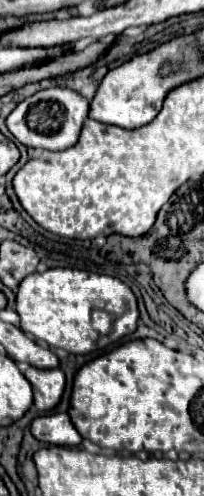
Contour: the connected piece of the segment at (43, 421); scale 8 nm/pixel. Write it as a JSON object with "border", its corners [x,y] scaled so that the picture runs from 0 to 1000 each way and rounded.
{"border":[[[245,833],[196,837],[147,857],[157,877],[186,889],[245,893],[245,897],[392,897],[402,881],[363,865],[333,833]]]}

